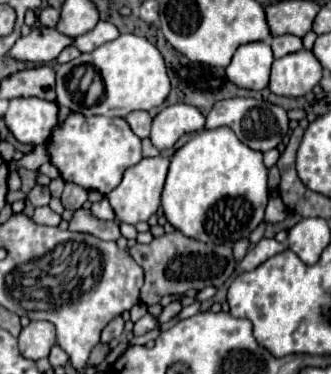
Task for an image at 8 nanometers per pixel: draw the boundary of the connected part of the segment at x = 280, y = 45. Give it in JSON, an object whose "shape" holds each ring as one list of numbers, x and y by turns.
{"shape":[[285,34,285,36,273,38,271,40,271,48,273,48,273,56,281,58,281,56,287,56,291,52,299,52,303,48,303,44,301,44,301,38]]}

